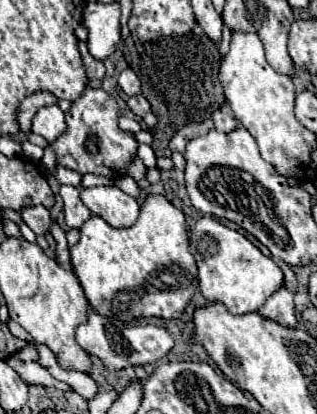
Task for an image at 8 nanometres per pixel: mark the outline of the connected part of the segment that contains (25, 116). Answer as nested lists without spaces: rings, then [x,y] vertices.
[[[39,90],[39,92],[33,92],[31,96],[27,96],[19,110],[17,110],[17,122],[21,126],[21,130],[25,134],[31,132],[31,120],[35,116],[35,112],[41,108],[41,106],[49,106],[49,104],[55,104],[57,98],[51,94],[51,92],[45,92],[45,90]]]

